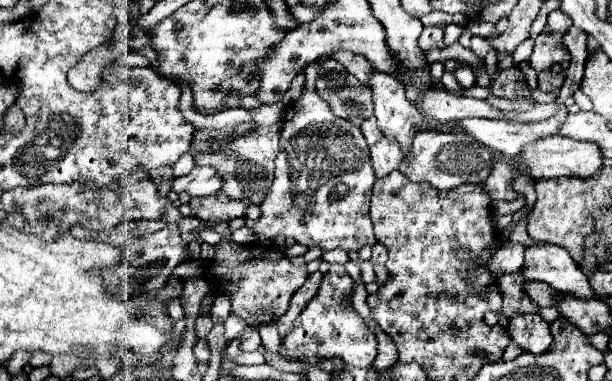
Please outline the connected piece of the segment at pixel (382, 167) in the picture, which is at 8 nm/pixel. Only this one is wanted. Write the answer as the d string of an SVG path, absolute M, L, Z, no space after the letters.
M382 138L378 144L374 144L370 148L370 156L372 156L376 178L384 178L384 176L388 176L388 172L398 170L400 162L404 158L400 152L400 146L388 138Z

